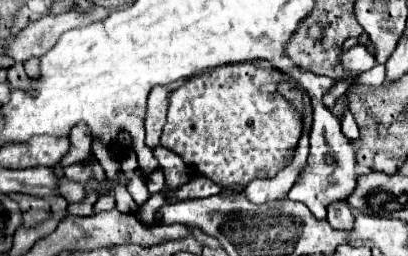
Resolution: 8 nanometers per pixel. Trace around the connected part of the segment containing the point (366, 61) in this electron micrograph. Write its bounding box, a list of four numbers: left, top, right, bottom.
[341,33,375,73]

